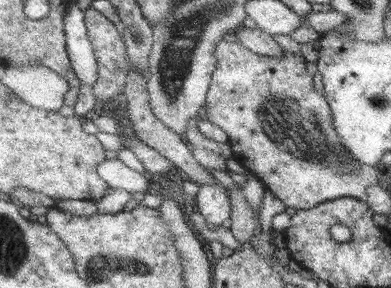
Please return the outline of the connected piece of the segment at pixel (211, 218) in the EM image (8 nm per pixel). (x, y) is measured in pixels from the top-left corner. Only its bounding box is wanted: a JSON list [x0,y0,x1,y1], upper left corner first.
[195,183,232,226]

